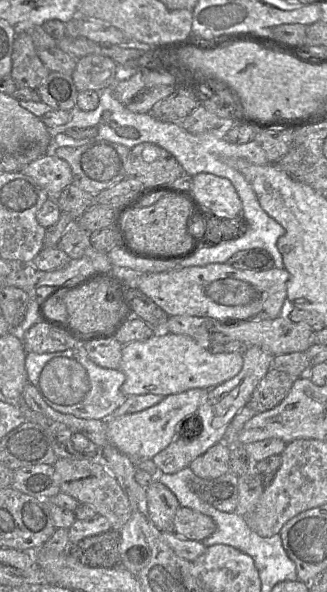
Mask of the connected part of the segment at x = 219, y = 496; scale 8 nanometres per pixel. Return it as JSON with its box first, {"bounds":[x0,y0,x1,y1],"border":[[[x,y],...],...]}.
{"bounds":[189,471,238,513],"border":[[[228,471],[214,479],[202,479],[195,474],[189,480],[190,489],[204,502],[219,511],[234,513],[238,505],[238,477]]]}

